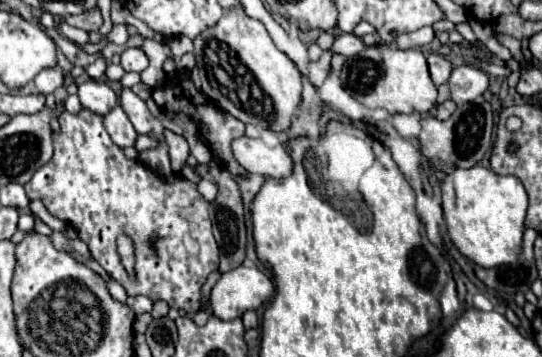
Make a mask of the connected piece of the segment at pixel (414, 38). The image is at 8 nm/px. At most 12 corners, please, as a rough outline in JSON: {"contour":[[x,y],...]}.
{"contour":[[430,26],[402,34],[396,48],[422,48],[434,40]]}

